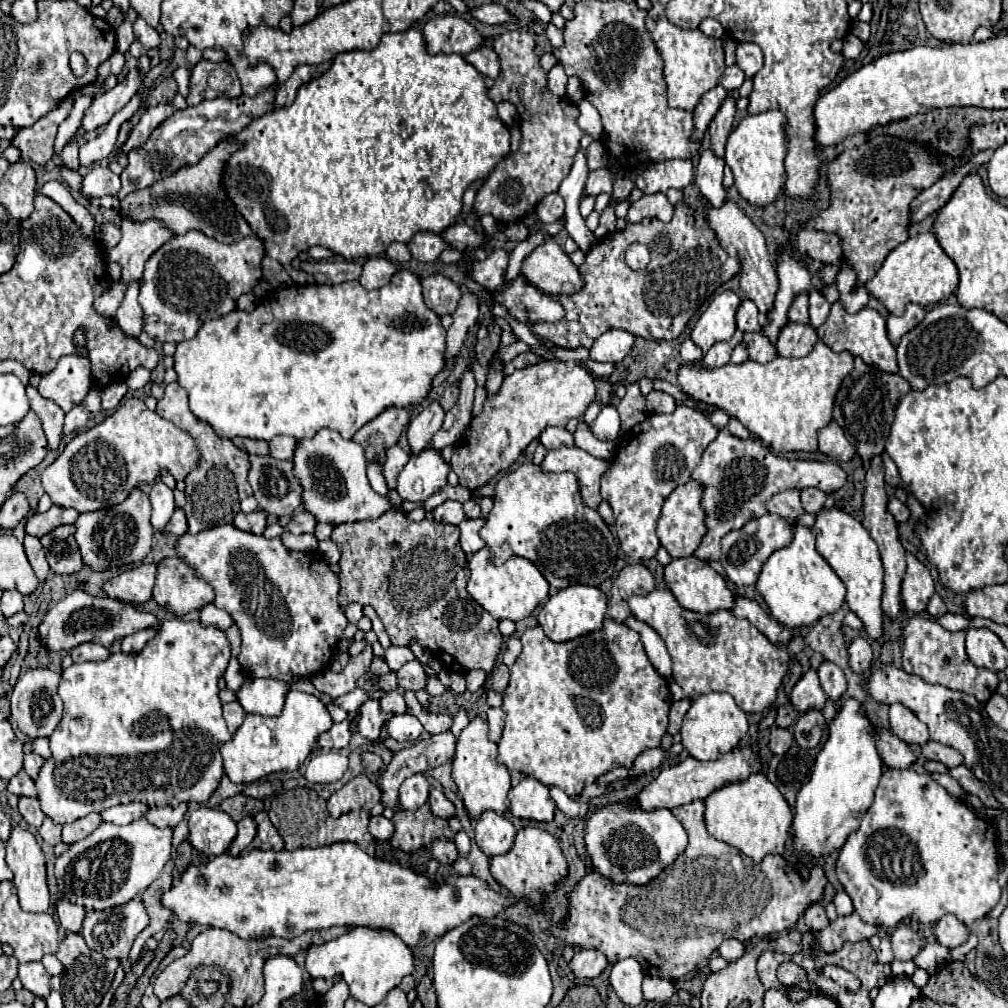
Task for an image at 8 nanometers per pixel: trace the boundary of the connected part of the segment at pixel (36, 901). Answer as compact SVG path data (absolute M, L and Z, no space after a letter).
M21 827L11 829L7 841L7 865L15 873L15 887L19 893L21 909L31 913L43 913L51 905L45 855L37 845L33 833Z

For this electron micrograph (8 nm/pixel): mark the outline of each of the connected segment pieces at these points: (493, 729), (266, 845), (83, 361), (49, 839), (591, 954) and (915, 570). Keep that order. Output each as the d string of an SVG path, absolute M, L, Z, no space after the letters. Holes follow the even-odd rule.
M489 707L489 711L487 711L487 725L489 725L489 739L491 739L493 743L499 743L499 739L501 739L503 721L505 721L503 709Z
M261 811L259 815L255 815L255 821L257 821L257 839L253 841L253 849L273 849L273 851L279 851L283 847L283 841L281 841L281 835L277 833L277 829L273 827L273 823L269 821L267 813ZM271 827L273 827L273 833L271 833Z
M77 331L77 335L73 335L73 343L77 343L79 353L61 357L57 367L43 375L37 385L37 391L45 393L45 397L55 401L65 413L83 401L93 383L89 355L85 351L85 333Z
M49 817L43 821L43 825L39 827L39 835L43 837L45 843L49 845L57 845L61 843L61 825L55 825Z
M577 949L569 967L577 979L593 979L601 975L607 963L607 957L597 949Z
M907 553L907 573L901 583L901 599L905 609L911 613L923 613L933 593L935 583L929 569L913 553Z

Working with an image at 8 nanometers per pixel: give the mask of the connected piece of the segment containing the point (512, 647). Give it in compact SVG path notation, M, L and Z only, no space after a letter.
M511 635L511 637L507 639L507 643L505 643L505 653L503 653L503 663L505 663L505 665L513 665L519 653L521 653L521 641L519 641L519 639L515 637L515 635Z

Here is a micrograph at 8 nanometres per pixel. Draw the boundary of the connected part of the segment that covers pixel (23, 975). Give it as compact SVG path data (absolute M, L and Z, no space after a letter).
M23 963L19 965L19 979L25 989L29 989L35 995L49 997L49 973L45 971L43 963Z

